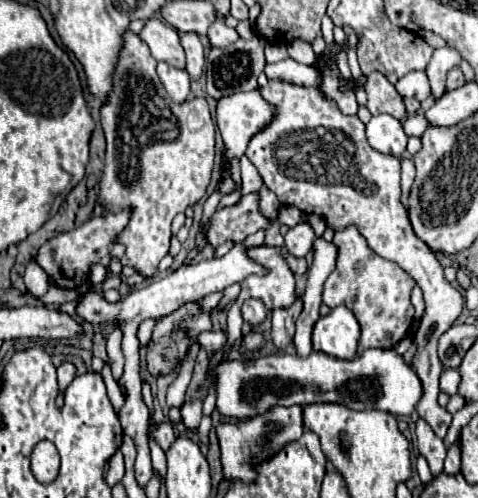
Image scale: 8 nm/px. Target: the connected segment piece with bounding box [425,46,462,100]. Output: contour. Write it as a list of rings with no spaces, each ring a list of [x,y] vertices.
[[[445,46],[433,52],[433,58],[427,66],[427,78],[431,82],[431,94],[439,100],[445,94],[445,76],[449,72],[449,68],[459,66],[462,61],[459,52],[455,52],[455,48]]]

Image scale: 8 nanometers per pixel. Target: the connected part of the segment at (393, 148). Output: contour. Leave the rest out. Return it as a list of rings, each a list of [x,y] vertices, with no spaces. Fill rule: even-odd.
[[[379,114],[369,120],[367,140],[375,150],[393,156],[401,156],[407,146],[407,134],[403,132],[401,122],[387,114]]]

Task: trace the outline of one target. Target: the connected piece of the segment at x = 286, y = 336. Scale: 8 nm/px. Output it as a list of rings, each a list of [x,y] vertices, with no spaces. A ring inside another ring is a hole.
[[[297,296],[295,304],[291,308],[277,308],[273,310],[273,342],[277,348],[285,348],[291,344],[295,334],[295,322],[303,310],[303,300]]]

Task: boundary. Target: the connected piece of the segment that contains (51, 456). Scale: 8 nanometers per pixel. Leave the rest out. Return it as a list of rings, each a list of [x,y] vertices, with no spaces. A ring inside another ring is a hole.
[[[43,440],[35,446],[31,456],[31,470],[39,482],[55,480],[59,472],[59,454],[49,440]]]

